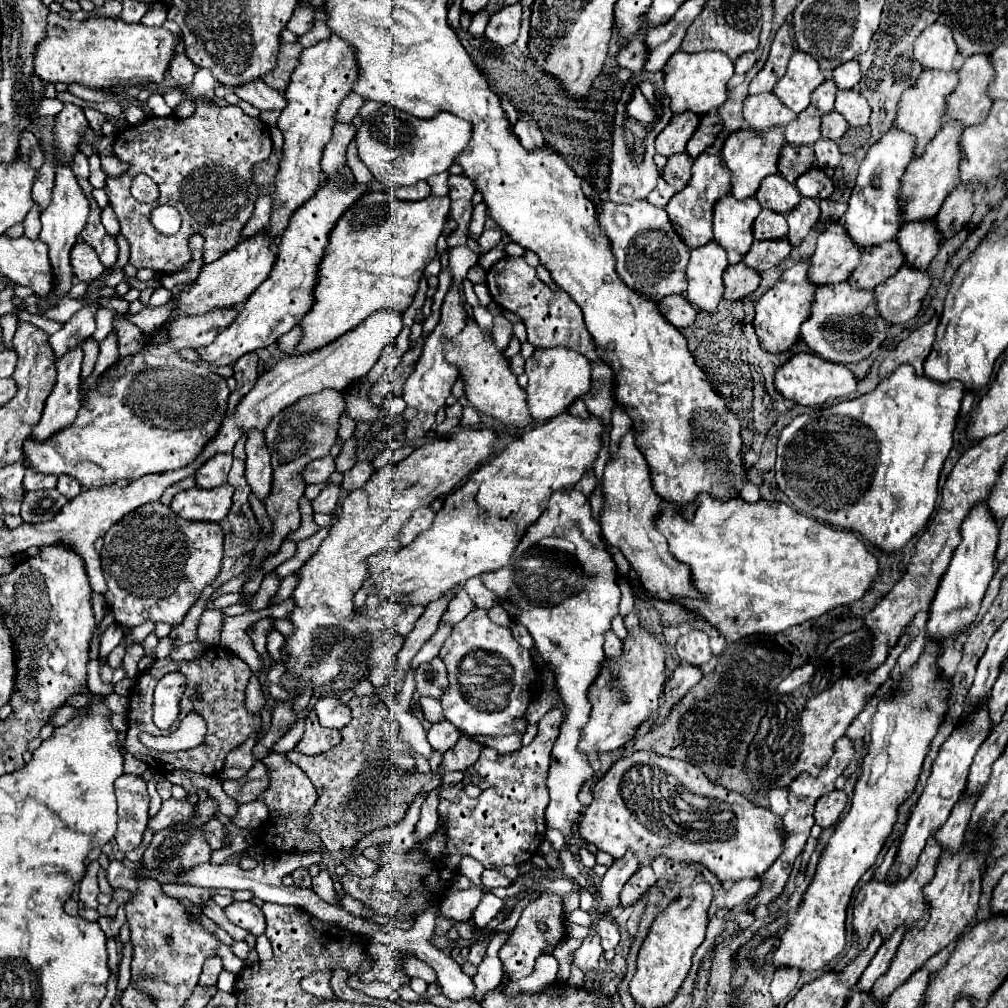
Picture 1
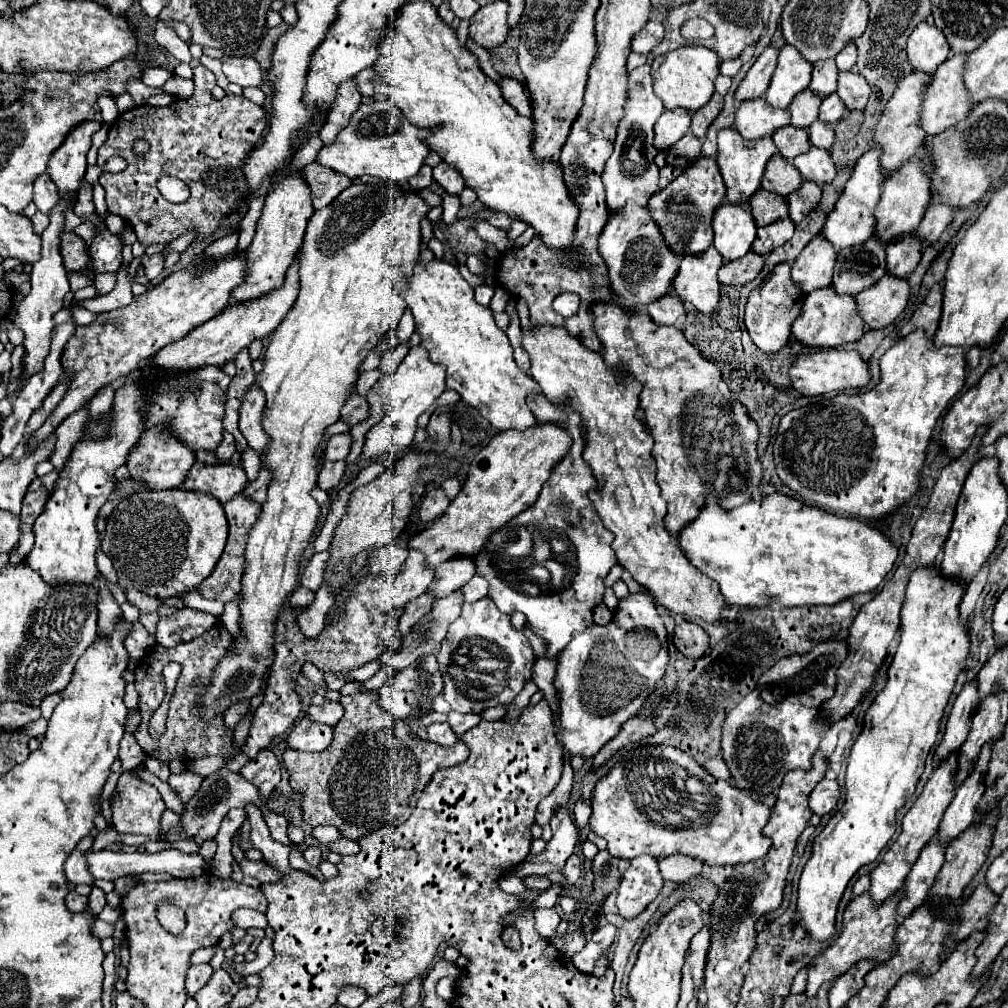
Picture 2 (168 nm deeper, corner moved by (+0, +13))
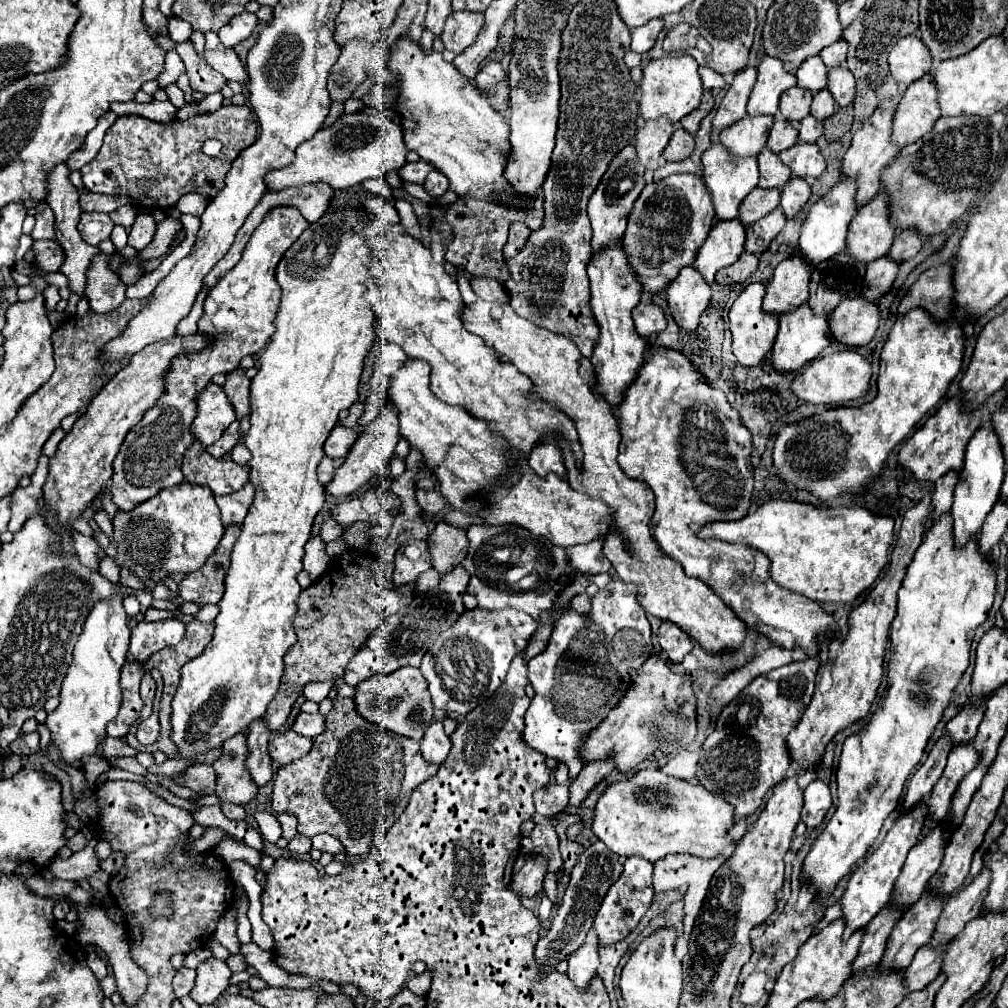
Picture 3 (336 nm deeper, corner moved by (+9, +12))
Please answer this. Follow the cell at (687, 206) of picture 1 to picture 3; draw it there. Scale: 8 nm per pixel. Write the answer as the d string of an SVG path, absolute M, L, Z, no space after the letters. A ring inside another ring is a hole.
M675 174L643 188L639 200L633 204L633 212L629 214L621 248L625 248L629 264L645 294L655 296L665 290L665 286L677 278L681 268L695 262L697 248L705 242L713 218L713 202L709 200L701 176Z

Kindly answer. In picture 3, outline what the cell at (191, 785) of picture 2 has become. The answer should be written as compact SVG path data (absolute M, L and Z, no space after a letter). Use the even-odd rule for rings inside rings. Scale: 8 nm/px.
M197 764L197 766L189 768L189 772L185 772L185 778L177 776L175 782L179 786L187 786L187 788L201 792L201 794L215 794L217 774L213 772L211 764Z

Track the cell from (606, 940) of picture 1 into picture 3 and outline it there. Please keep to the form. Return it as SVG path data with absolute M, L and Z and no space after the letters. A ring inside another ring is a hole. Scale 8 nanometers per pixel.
M583 944L577 952L573 952L569 958L569 972L567 976L573 980L573 984L579 990L589 988L591 978L597 974L599 968L599 954L597 954L597 944Z

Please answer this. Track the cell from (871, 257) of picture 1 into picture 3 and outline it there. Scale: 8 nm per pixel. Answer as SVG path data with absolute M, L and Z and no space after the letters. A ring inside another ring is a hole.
M841 252L811 272L809 282L809 308L813 312L831 312L845 298L861 294L861 282L865 276L865 264L855 262L847 252Z

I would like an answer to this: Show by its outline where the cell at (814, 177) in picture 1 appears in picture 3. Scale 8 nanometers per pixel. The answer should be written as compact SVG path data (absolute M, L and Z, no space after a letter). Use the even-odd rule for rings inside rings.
M799 142L793 148L783 150L779 156L781 156L783 164L787 164L791 168L791 172L801 178L813 180L819 174L823 174L823 170L825 170L825 158L821 156L817 144Z

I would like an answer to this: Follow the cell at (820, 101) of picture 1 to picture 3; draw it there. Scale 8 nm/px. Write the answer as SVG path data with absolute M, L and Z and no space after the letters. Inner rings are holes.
M811 56L809 60L803 60L795 76L797 76L797 86L811 90L813 94L827 86L827 66L819 56Z

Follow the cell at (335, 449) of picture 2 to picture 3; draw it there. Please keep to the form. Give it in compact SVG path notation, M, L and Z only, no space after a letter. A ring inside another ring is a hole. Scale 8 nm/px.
M335 426L329 434L329 438L325 440L325 454L329 458L345 458L347 452L351 450L353 442L357 440L357 432L353 428L345 428L345 426Z

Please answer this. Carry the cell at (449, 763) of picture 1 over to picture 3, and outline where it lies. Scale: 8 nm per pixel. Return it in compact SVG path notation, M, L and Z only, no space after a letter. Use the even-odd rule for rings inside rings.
M335 698L331 712L325 716L325 732L313 738L311 752L289 766L281 766L275 776L273 786L273 800L271 806L275 812L293 812L299 818L299 834L315 836L321 832L327 832L335 836L343 846L347 854L347 862L353 864L355 860L361 860L369 854L369 848L377 836L383 836L395 820L405 810L411 792L429 780L439 768L435 764L425 762L425 758L419 752L419 742L397 736L393 732L387 732L379 728L377 724L371 724L363 720L357 710L353 698Z

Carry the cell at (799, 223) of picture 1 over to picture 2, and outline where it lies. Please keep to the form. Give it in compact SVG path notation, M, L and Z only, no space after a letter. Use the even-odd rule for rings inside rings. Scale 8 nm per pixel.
M802 183L802 187L798 191L794 191L792 195L786 197L788 201L788 209L790 209L790 219L794 223L800 223L810 211L816 209L816 205L820 203L820 187L816 183Z

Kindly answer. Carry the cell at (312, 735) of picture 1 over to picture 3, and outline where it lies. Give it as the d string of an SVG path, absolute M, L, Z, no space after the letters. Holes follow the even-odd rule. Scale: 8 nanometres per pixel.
M293 730L273 736L269 742L269 756L279 764L287 766L293 760L299 760L311 752L311 738L305 738L301 734L295 734Z

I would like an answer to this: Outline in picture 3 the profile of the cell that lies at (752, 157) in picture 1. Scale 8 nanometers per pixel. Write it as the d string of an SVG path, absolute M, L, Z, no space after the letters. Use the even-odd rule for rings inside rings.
M719 142L711 144L709 150L703 154L703 184L713 200L715 206L715 220L733 220L739 218L739 204L743 198L757 186L759 182L759 170L757 170L757 158L733 158L727 154L725 148L721 148Z

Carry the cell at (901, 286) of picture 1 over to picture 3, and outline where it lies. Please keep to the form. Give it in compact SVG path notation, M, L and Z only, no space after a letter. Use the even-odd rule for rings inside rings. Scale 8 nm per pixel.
M863 298L843 300L829 314L831 338L849 348L863 348L879 326L879 306Z

